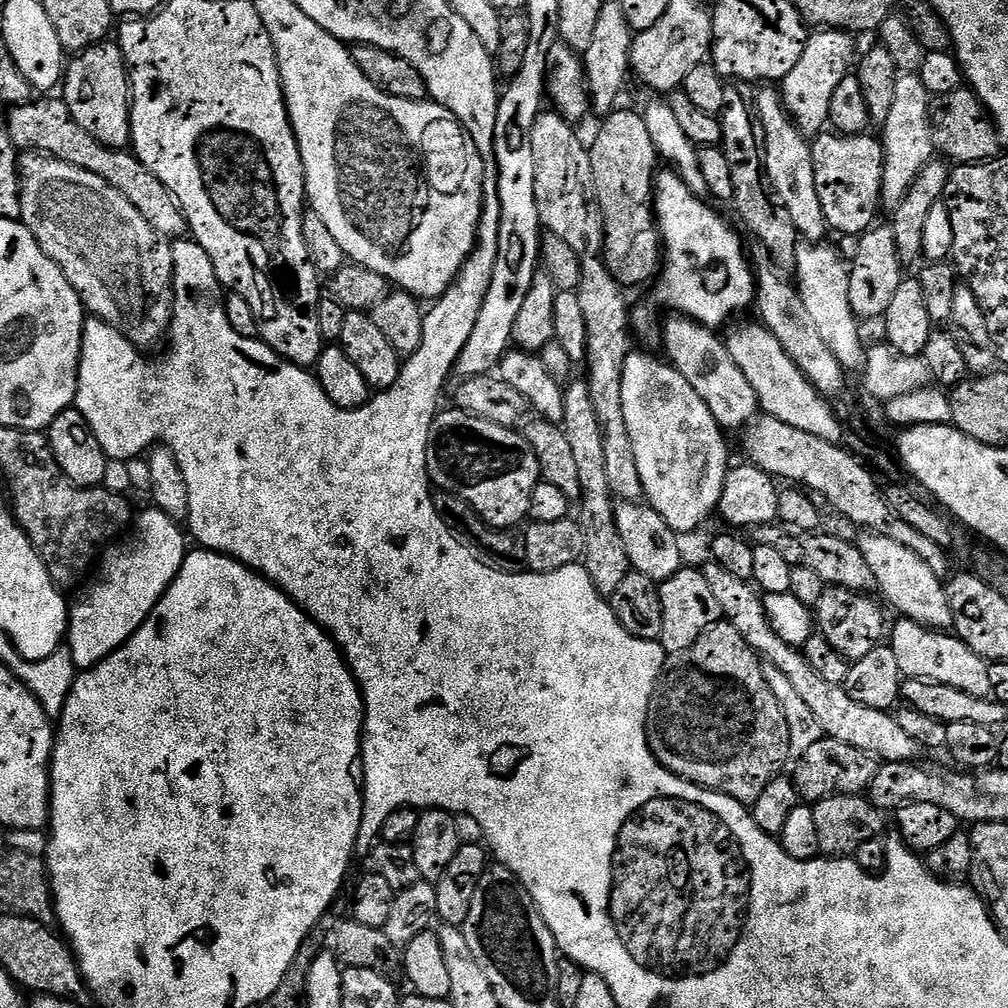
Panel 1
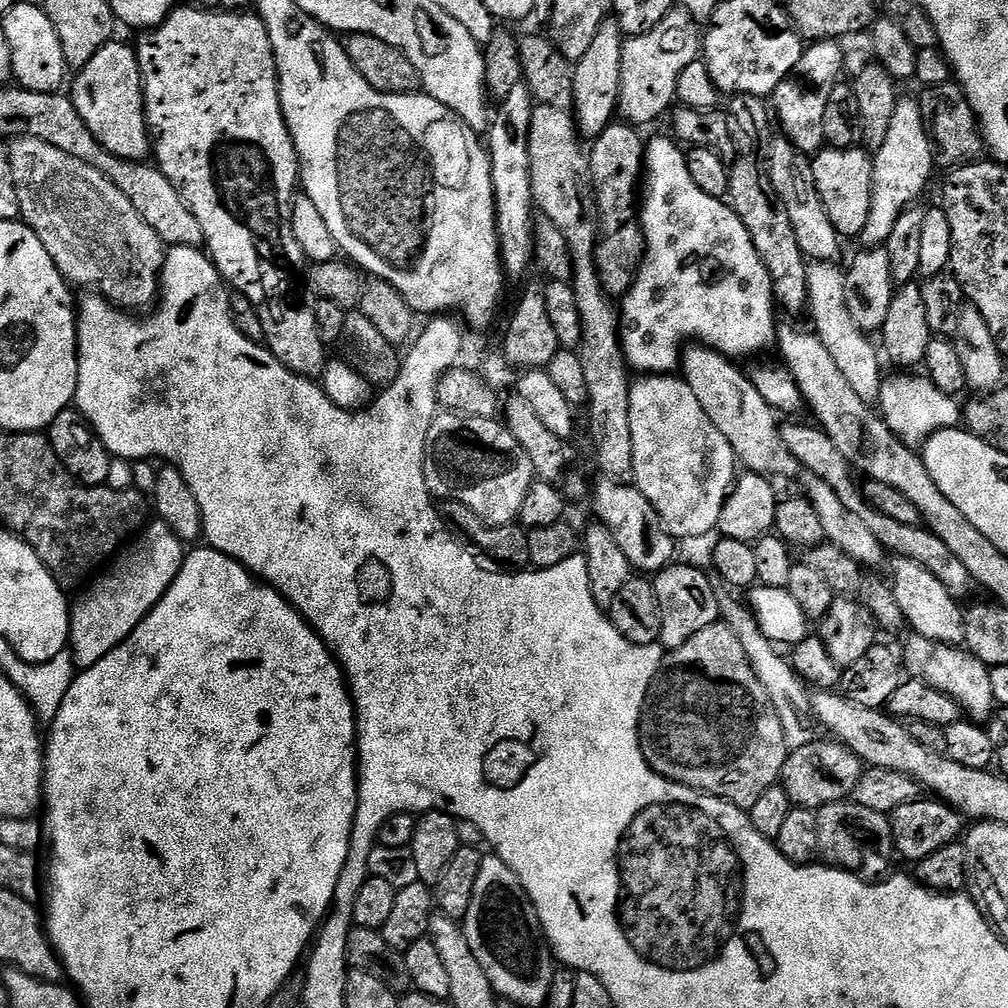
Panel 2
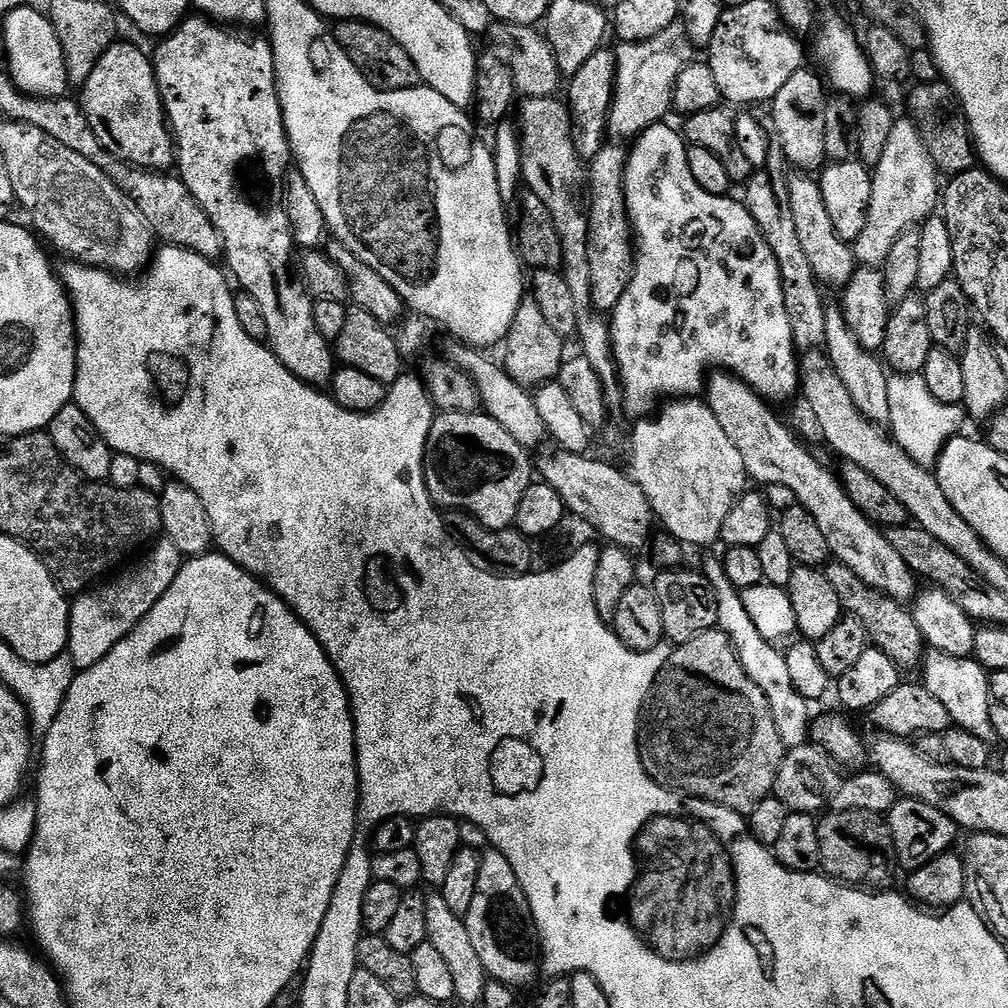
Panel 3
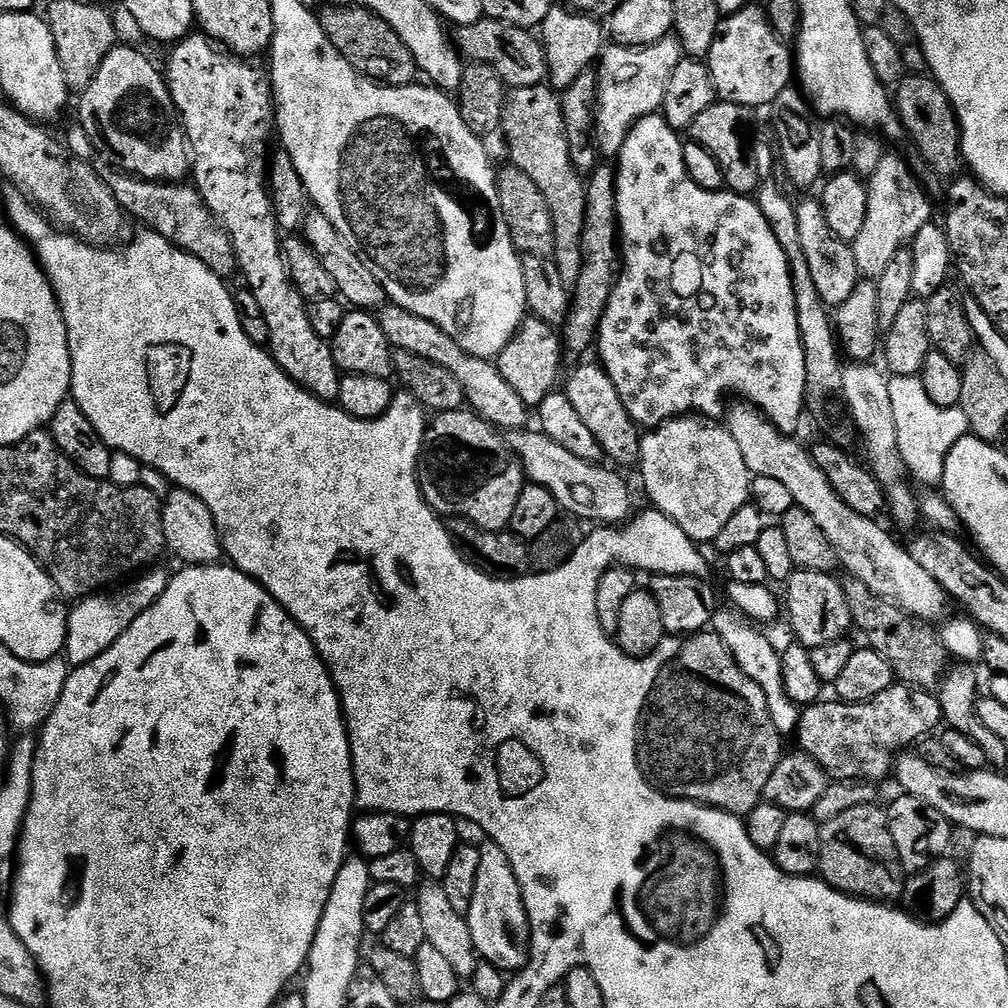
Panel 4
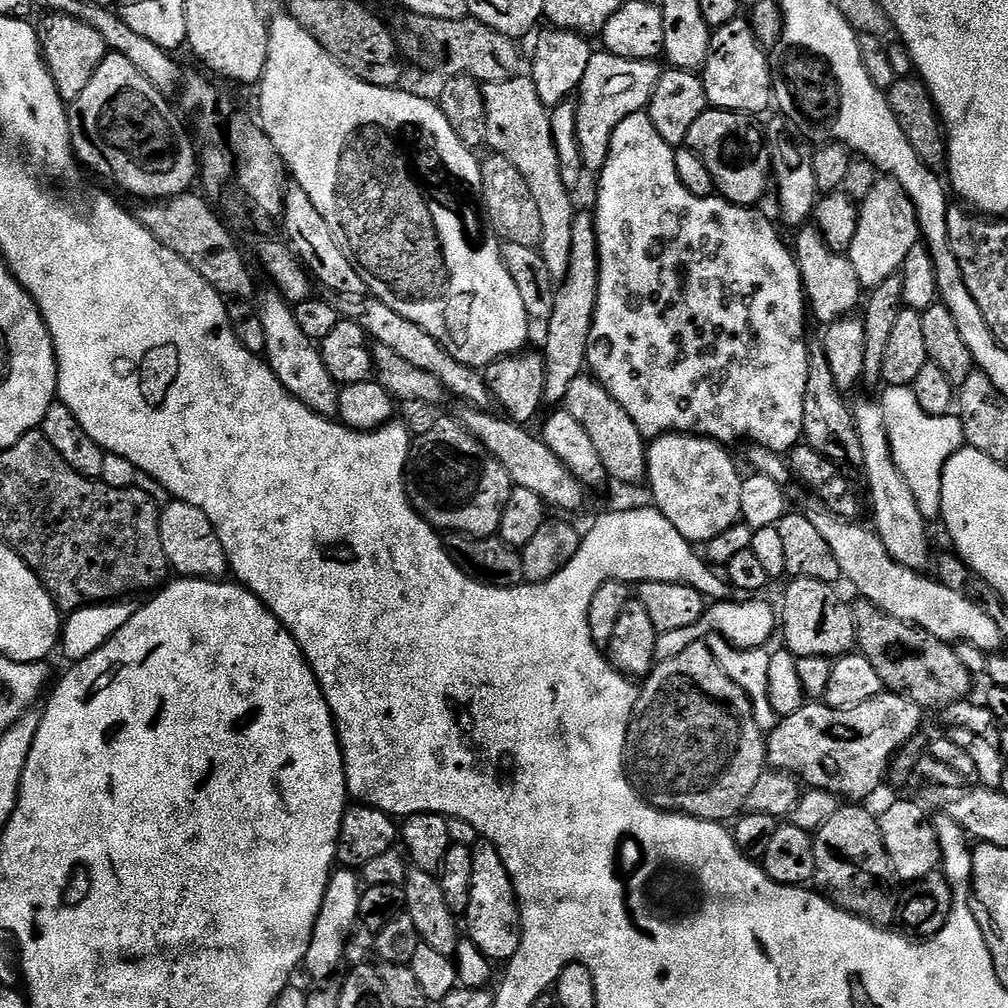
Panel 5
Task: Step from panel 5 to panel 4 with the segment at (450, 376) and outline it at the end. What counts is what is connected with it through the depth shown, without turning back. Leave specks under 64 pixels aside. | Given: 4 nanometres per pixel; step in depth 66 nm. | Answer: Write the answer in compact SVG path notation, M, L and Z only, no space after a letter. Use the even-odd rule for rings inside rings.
M392 310L392 313L382 320L382 331L393 349L400 351L401 348L402 351L408 352L404 354L409 357L435 364L441 372L451 374L456 383L464 390L467 407L486 423L492 425L493 429L520 430L527 425L524 423L530 416L529 408L518 398L518 394L514 394L514 390L510 390L510 386L506 386L505 380L498 374L492 360L474 358L466 354L458 346L458 342L454 342L454 338L450 338L438 326L409 312Z

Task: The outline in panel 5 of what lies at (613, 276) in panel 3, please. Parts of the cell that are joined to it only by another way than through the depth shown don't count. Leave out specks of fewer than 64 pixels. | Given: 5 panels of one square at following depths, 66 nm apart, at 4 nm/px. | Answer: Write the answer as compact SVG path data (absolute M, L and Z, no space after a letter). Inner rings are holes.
M577 215L573 222L573 240L570 242L568 272L559 281L556 301L550 318L546 321L548 333L544 336L544 369L546 386L544 404L563 405L570 390L570 382L585 371L588 359L588 339L596 309L598 282L600 281L600 255L596 245L596 221L591 215Z

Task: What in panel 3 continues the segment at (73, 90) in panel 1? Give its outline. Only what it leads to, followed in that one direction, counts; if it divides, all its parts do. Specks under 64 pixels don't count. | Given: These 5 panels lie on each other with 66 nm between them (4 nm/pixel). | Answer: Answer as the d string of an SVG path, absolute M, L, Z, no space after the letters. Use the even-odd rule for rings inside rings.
M117 42L102 54L94 74L82 85L84 117L94 138L114 158L133 168L168 170L174 164L174 136L166 123L164 103L153 61L140 48Z

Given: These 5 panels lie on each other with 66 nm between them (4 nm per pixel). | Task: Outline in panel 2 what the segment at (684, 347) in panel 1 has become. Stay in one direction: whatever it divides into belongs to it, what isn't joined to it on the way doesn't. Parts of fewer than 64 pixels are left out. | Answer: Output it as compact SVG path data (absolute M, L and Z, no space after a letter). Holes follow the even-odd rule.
M703 346L685 347L682 353L682 379L688 383L690 390L694 390L694 398L702 402L702 410L706 410L706 418L722 430L722 438L730 442L730 446L736 451L736 459L749 472L759 472L761 476L777 478L776 476L796 476L802 472L802 465L790 449L784 445L784 439L780 437L782 427L778 419L776 409L758 394L758 390L753 386L751 379L740 368L735 368L733 361L724 356L721 352L714 351L713 348Z

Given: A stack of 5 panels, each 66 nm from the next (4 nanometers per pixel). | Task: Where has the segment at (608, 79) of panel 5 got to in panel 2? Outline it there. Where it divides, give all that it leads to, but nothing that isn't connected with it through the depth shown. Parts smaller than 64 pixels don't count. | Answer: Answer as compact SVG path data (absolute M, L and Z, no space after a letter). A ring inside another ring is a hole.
M676 6L654 30L641 36L629 36L622 50L622 86L618 90L618 112L633 126L652 124L667 113L676 100L678 76L690 62L701 59L702 32L692 15Z

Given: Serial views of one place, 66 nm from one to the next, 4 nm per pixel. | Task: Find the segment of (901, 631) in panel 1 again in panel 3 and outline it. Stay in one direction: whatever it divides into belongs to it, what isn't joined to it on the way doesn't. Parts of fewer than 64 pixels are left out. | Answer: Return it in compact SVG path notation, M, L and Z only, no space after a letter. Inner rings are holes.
M929 649L922 661L924 677L922 683L934 698L949 711L953 725L963 733L979 738L991 745L996 740L994 726L990 721L992 699L989 688L989 672L973 657L946 654L944 651Z

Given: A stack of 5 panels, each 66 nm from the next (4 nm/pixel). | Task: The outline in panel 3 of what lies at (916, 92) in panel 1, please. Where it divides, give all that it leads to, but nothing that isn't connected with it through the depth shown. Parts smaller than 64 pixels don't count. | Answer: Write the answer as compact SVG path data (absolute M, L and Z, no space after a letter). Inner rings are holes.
M900 118L897 119L896 125L890 130L890 138L886 138L886 151L882 153L880 161L874 165L871 169L872 174L872 189L870 190L870 210L866 214L866 227L862 229L862 234L858 234L858 238L854 242L854 251L856 254L857 265L860 266L882 266L886 262L886 258L890 254L890 249L894 247L894 242L898 242L898 238L902 238L904 232L913 231L917 226L924 223L929 216L933 215L937 211L938 201L942 196L942 184L938 179L938 173L936 170L936 164L930 158L930 154L926 150L926 146L922 142L922 138L918 134L916 124L911 118Z

